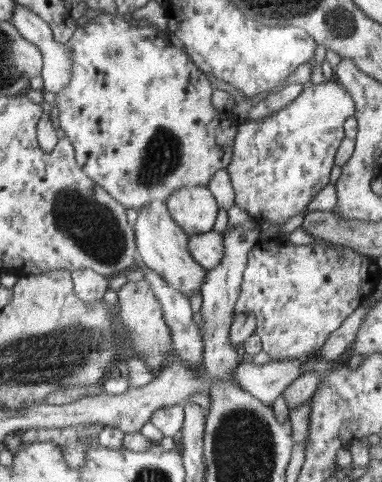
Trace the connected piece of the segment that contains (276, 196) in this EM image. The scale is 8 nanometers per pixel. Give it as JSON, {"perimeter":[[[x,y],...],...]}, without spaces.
{"perimeter":[[[324,81],[320,84],[315,84],[305,88],[303,93],[293,102],[291,105],[285,107],[281,111],[277,111],[274,114],[268,115],[263,119],[248,119],[244,124],[238,126],[237,141],[234,141],[234,150],[233,150],[233,163],[229,164],[228,172],[231,176],[235,192],[236,192],[236,206],[247,211],[253,219],[258,220],[259,222],[267,220],[268,222],[273,223],[273,227],[268,228],[266,231],[260,234],[260,240],[271,240],[273,238],[281,237],[277,227],[287,223],[291,217],[295,215],[301,215],[301,213],[307,212],[307,207],[309,203],[329,185],[329,183],[334,182],[337,171],[335,169],[335,160],[337,157],[337,152],[340,150],[342,141],[346,137],[345,124],[346,121],[351,117],[355,116],[357,111],[357,104],[355,99],[353,99],[352,93],[349,93],[348,89],[345,89],[344,85],[341,85],[338,81]]]}

